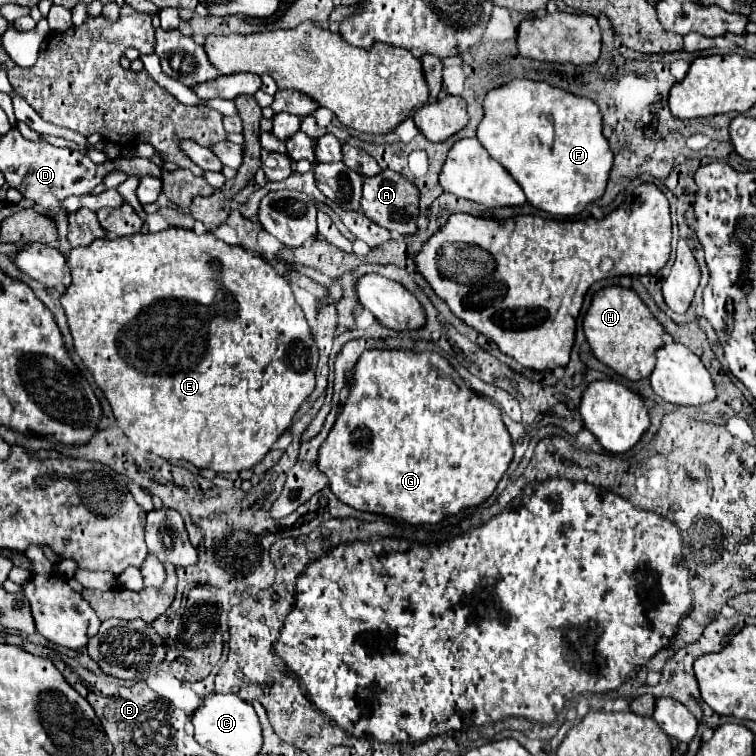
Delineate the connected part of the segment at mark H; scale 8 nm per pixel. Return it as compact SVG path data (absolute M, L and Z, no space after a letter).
M616 285L604 287L594 295L592 305L584 317L584 333L592 355L630 381L650 377L656 363L656 349L664 345L664 327L658 323L646 303L632 289Z

